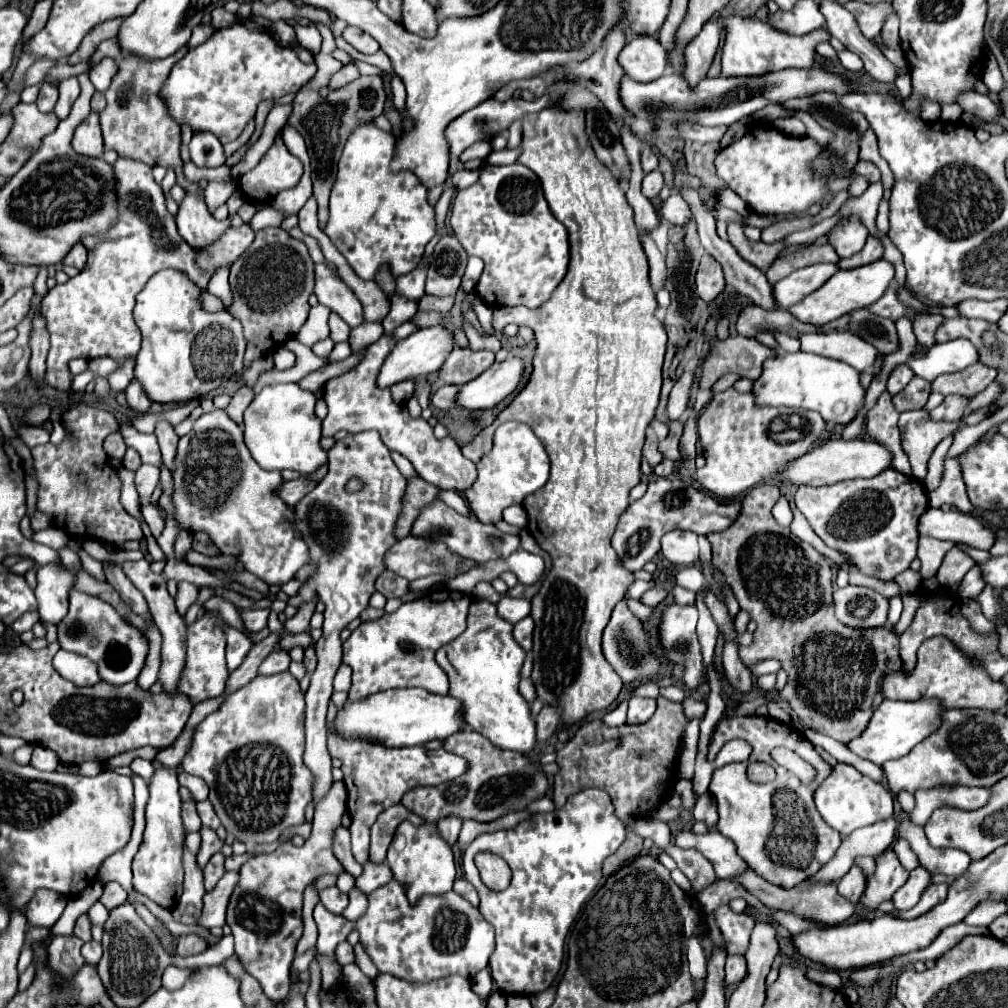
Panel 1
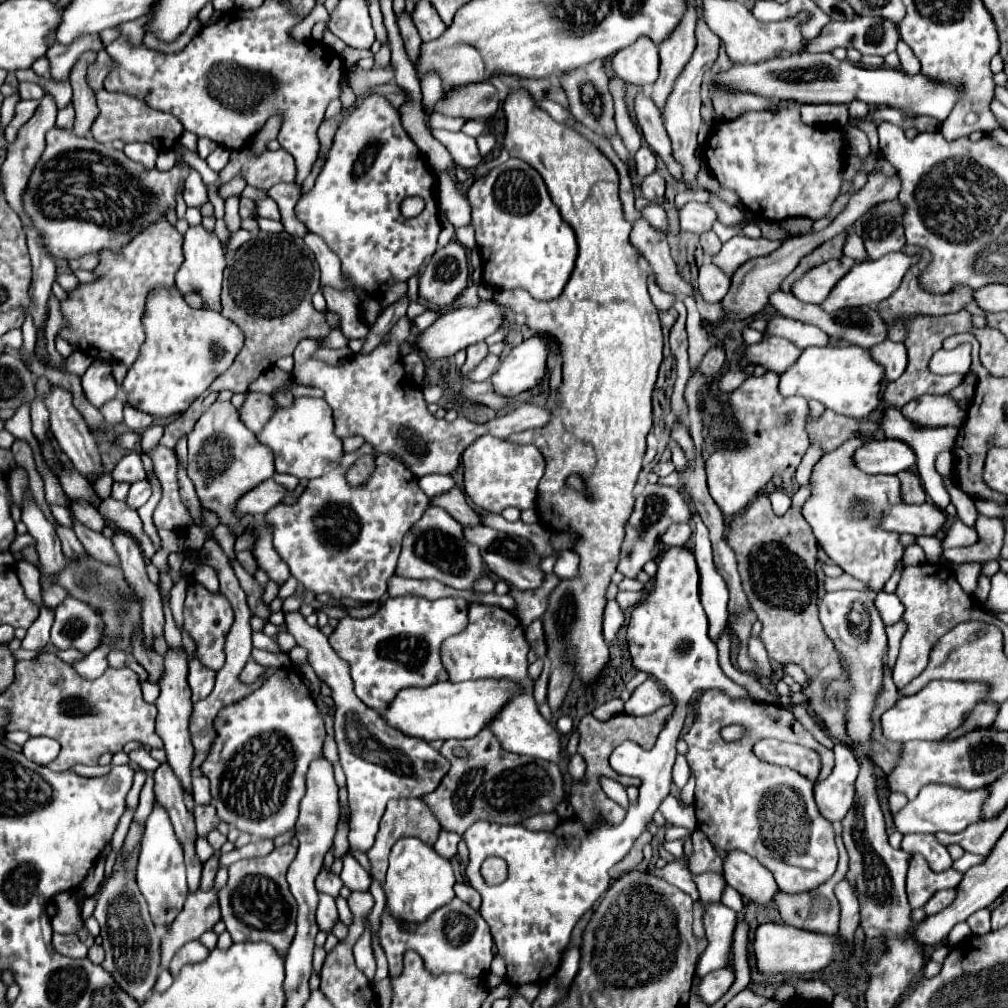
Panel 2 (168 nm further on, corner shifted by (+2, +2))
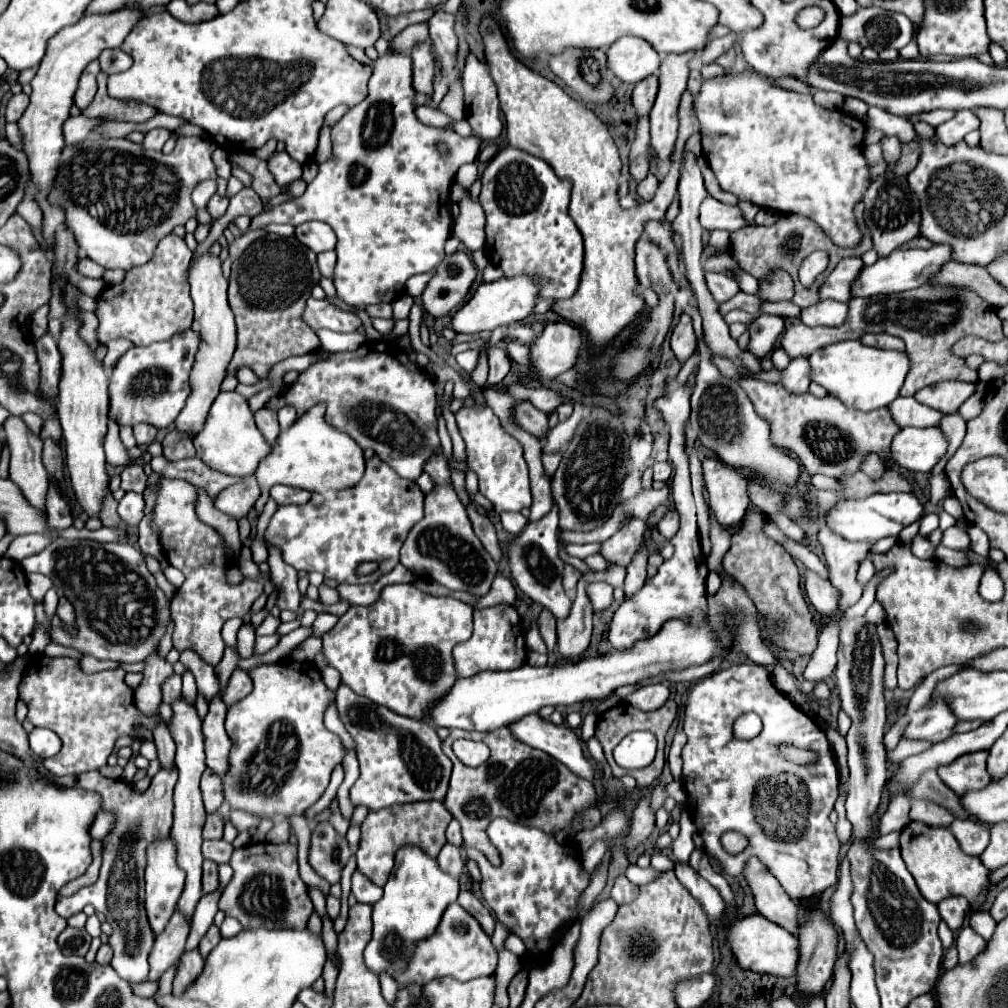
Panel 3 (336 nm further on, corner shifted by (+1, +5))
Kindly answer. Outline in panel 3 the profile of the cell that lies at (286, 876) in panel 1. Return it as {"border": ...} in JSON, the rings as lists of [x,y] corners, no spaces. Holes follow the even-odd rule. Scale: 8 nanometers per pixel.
{"border":[[[253,843],[233,851],[229,865],[233,867],[233,877],[229,885],[223,889],[219,899],[219,911],[227,917],[237,919],[243,929],[303,929],[307,925],[309,915],[313,913],[313,905],[307,893],[307,885],[301,881],[297,871],[297,845],[293,843]]]}

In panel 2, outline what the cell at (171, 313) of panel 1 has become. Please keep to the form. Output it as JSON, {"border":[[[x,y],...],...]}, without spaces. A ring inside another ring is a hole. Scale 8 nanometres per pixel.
{"border":[[[156,288],[150,294],[144,326],[148,326],[146,342],[122,380],[122,392],[124,402],[154,418],[182,414],[216,376],[230,368],[242,348],[242,330],[236,324],[230,324],[220,312],[190,308],[176,288]]]}

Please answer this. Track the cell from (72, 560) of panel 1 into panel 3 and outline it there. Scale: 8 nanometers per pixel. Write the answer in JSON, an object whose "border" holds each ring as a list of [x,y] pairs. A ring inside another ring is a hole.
{"border":[[[25,413],[21,419],[25,421],[25,425],[29,427],[29,431],[31,431],[33,435],[39,435],[39,433],[41,433],[43,419],[39,419],[39,417],[37,417],[37,415],[33,415],[33,413]]]}

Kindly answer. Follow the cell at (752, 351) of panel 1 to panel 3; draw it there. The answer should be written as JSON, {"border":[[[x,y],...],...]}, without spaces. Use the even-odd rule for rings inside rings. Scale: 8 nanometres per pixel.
{"border":[[[923,285],[913,291],[877,295],[869,299],[851,299],[849,317],[841,327],[807,327],[803,323],[793,323],[785,329],[779,347],[791,357],[809,357],[815,349],[827,347],[839,341],[861,339],[865,333],[887,333],[901,337],[907,343],[907,355],[911,355],[911,369],[905,377],[901,397],[915,395],[919,389],[939,383],[939,381],[965,381],[973,383],[975,371],[969,371],[963,359],[951,355],[951,345],[965,335],[979,335],[987,341],[1001,341],[1001,319],[995,315],[993,307],[981,301],[969,289],[935,289],[933,285]]]}

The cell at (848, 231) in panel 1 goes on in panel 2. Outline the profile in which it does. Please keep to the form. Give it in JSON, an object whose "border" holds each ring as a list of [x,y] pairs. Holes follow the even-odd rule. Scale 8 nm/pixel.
{"border":[[[850,234],[850,240],[846,240],[844,254],[850,256],[850,258],[854,258],[856,262],[866,262],[866,260],[868,260],[868,254],[866,254],[866,250],[864,250],[862,238],[858,238],[856,234]]]}

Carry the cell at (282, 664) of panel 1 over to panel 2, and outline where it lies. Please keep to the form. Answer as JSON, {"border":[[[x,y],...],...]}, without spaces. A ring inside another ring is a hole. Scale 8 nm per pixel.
{"border":[[[248,660],[248,662],[246,662],[246,668],[244,668],[242,674],[240,674],[240,682],[244,682],[244,684],[254,684],[254,682],[260,678],[262,672],[264,672],[264,666],[256,664],[254,660]]]}

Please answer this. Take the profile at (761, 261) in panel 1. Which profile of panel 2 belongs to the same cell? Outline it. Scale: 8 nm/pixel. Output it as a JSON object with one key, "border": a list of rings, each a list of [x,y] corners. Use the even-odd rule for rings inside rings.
{"border":[[[710,194],[710,200],[708,200],[708,202],[710,202],[710,206],[718,212],[718,220],[720,220],[722,224],[734,226],[734,224],[740,224],[740,222],[744,220],[742,210],[736,208],[736,206],[726,204],[718,194]]]}

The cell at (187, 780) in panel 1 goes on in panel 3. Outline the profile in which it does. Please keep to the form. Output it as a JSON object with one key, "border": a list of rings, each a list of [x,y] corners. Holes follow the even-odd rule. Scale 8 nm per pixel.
{"border":[[[205,769],[203,777],[201,777],[201,791],[203,791],[203,801],[205,801],[207,813],[217,811],[223,803],[221,777],[217,773],[211,773],[211,769]]]}

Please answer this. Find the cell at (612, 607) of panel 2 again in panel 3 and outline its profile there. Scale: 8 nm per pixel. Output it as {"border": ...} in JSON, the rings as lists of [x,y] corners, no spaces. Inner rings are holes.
{"border":[[[595,583],[587,585],[587,597],[591,597],[593,613],[601,613],[613,603],[613,587],[607,583]]]}

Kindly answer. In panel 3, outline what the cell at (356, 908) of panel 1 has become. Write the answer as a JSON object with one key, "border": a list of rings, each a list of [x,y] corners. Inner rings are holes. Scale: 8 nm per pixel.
{"border":[[[381,971],[379,973],[379,981],[381,981],[381,989],[383,989],[383,997],[391,1003],[393,999],[395,999],[395,993],[397,993],[397,985],[395,985],[395,981],[391,979],[391,975],[387,973],[387,971]]]}

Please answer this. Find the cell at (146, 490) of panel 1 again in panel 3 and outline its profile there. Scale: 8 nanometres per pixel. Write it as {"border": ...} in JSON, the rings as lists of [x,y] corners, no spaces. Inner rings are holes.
{"border":[[[127,491],[125,497],[119,501],[119,515],[123,523],[127,523],[129,527],[137,527],[143,517],[143,507],[145,507],[143,495]]]}

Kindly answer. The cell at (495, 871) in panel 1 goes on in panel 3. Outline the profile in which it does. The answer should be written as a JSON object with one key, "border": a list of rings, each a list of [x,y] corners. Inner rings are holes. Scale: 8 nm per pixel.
{"border":[[[507,727],[489,733],[469,733],[453,729],[443,741],[443,753],[453,761],[453,775],[443,805],[453,815],[453,819],[459,821],[465,843],[469,847],[477,847],[495,867],[501,863],[501,859],[497,849],[485,835],[485,827],[491,819],[505,817],[515,823],[539,827],[545,833],[553,833],[555,829],[567,829],[577,811],[595,805],[597,801],[597,793],[591,781],[575,777],[575,773],[571,773],[553,757],[547,757],[547,753],[515,741]],[[455,739],[481,741],[491,749],[491,757],[479,767],[467,767],[459,759],[455,759],[451,751],[451,743]]]}

